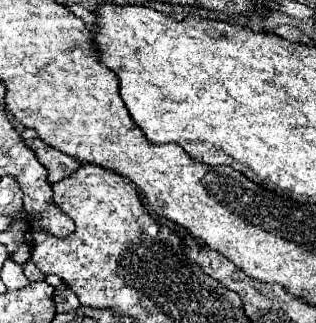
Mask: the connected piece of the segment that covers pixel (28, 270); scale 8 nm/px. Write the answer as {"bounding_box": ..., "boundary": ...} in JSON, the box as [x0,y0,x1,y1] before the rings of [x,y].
{"bounding_box":[23,258,47,282],"boundary":[[[31,258],[23,264],[23,272],[25,272],[25,276],[29,278],[29,280],[33,280],[33,282],[41,282],[41,280],[45,280],[47,276],[31,262]]]}

